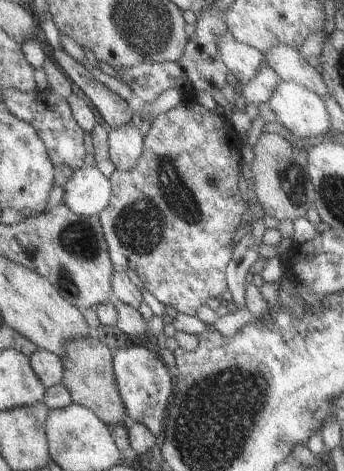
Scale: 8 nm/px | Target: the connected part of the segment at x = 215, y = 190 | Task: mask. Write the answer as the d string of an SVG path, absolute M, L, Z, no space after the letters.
M181 102L176 107L152 119L148 133L143 138L142 155L136 165L125 172L115 171L110 177L112 195L110 203L99 213L99 222L103 229L114 270L126 270L130 267L130 269L136 271L144 287L160 303L174 307L177 312L194 316L198 308L206 304L206 299L221 299L222 293L227 290L225 267L228 265L234 251L234 234L247 208L247 202L242 198L240 187L237 185L238 175L240 175L243 164L241 149L244 143L245 141L234 131L234 127L230 125L230 122L220 110L208 110L199 103L190 105L190 103Z

